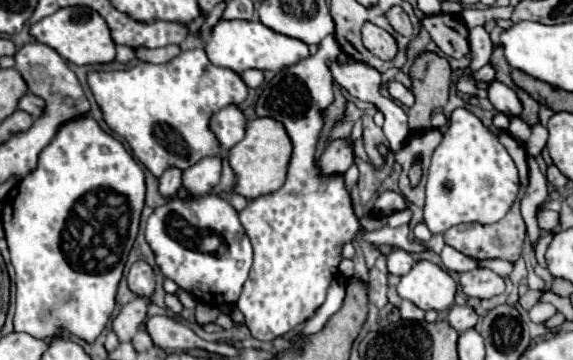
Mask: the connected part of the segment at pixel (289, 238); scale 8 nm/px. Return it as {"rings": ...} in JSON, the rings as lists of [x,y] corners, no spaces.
{"rings":[[[326,36],[320,42],[318,52],[314,56],[308,56],[306,60],[280,70],[272,78],[272,82],[266,84],[266,88],[256,104],[258,116],[272,116],[272,118],[284,122],[286,132],[294,146],[286,184],[268,196],[248,200],[248,206],[240,212],[240,222],[254,246],[254,264],[250,268],[250,276],[244,284],[242,296],[236,302],[236,306],[244,314],[246,326],[250,328],[252,336],[258,340],[274,340],[280,334],[286,334],[288,330],[292,330],[294,326],[298,326],[300,322],[304,322],[316,314],[316,310],[326,300],[326,290],[328,290],[330,280],[338,276],[342,244],[350,242],[354,236],[362,234],[360,222],[352,210],[352,200],[344,188],[342,176],[318,176],[316,164],[314,164],[314,148],[316,148],[318,134],[322,128],[320,112],[334,100],[334,96],[332,96],[334,78],[332,78],[326,62],[330,62],[330,58],[338,58],[340,52],[342,50],[340,50],[336,38]]]}

